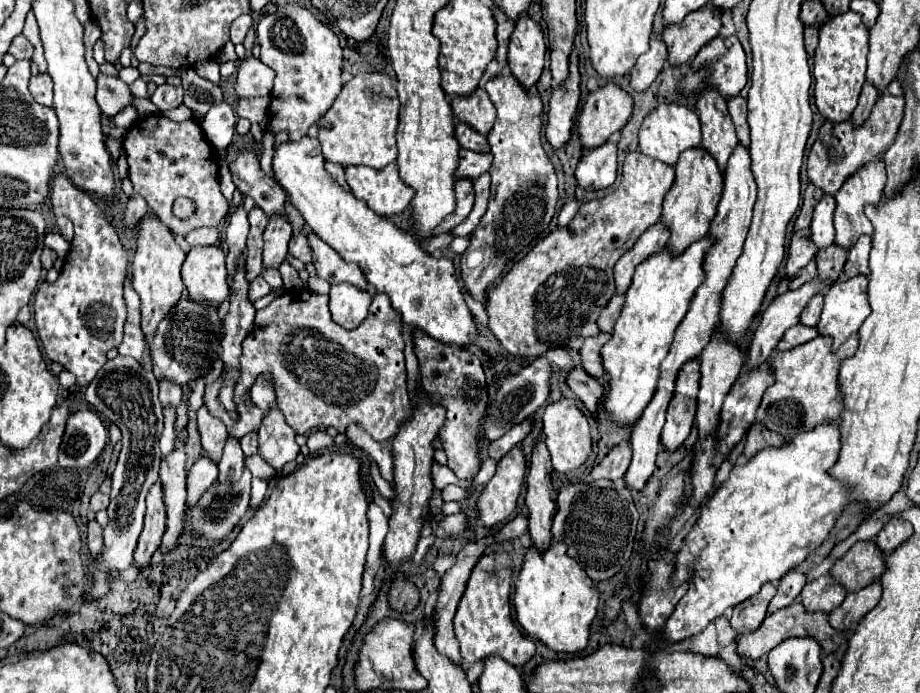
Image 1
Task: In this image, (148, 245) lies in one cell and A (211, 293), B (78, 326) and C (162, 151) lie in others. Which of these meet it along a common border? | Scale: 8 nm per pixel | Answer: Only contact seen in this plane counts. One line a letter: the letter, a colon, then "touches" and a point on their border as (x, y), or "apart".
A: touches (180, 271)
B: touches (129, 263)
C: touches (164, 223)

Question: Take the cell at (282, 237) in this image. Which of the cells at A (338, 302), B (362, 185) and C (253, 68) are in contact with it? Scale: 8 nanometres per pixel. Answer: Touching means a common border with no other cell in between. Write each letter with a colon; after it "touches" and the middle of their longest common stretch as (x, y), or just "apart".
A: apart
B: apart
C: apart

